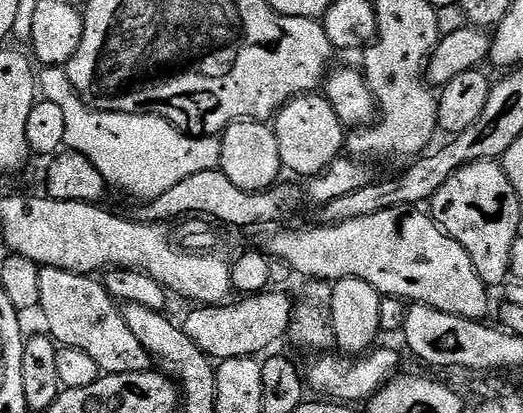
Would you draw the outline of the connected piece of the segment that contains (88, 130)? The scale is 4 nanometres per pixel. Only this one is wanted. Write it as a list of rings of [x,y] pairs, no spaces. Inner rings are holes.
[[[47,67],[39,75],[39,91],[44,102],[59,105],[63,109],[63,121],[67,129],[63,129],[65,147],[71,151],[79,151],[99,173],[103,173],[106,184],[110,188],[122,187],[133,195],[142,195],[148,201],[167,193],[171,185],[179,185],[183,177],[191,177],[191,173],[215,171],[221,166],[221,140],[217,137],[194,137],[185,134],[177,127],[172,127],[166,119],[158,115],[132,115],[118,111],[94,111],[88,107],[81,96],[71,85],[69,73],[65,67]]]

